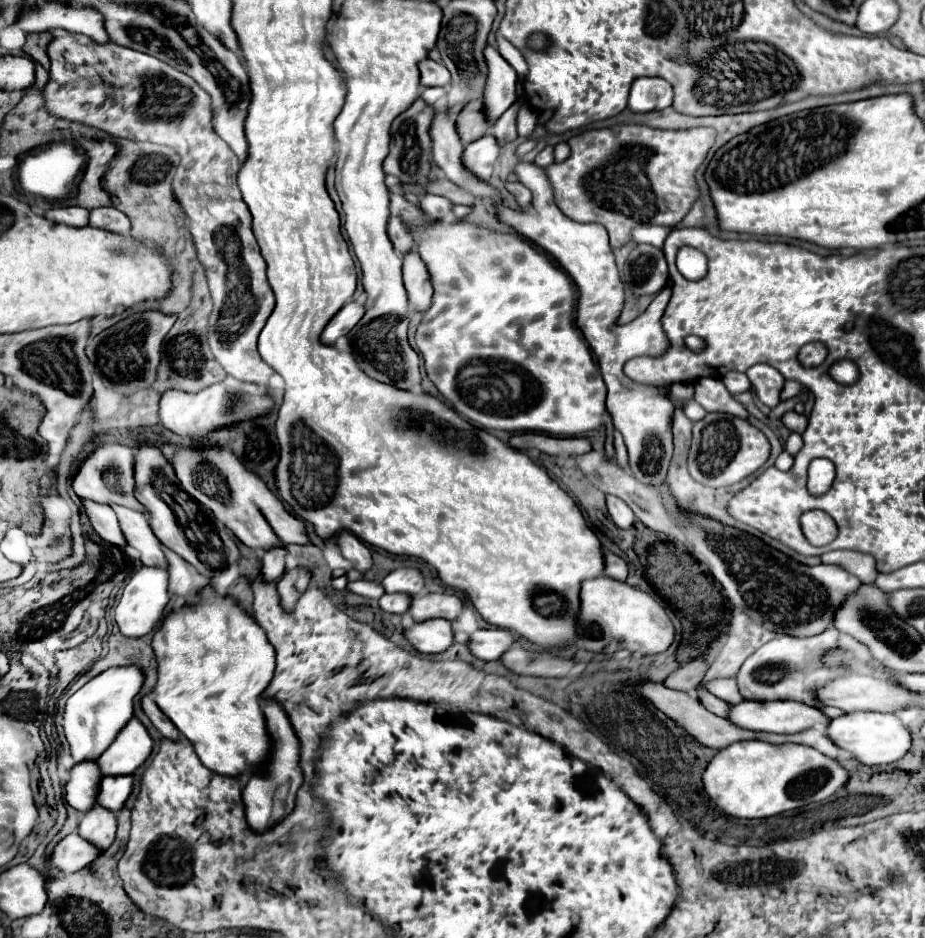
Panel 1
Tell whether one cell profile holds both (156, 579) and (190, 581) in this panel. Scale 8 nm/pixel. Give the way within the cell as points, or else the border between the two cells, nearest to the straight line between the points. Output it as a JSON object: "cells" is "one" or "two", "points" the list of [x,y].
{"cells":"two","points":[[166,570],[169,574],[169,580],[167,585],[167,591],[169,592],[169,595]]}

